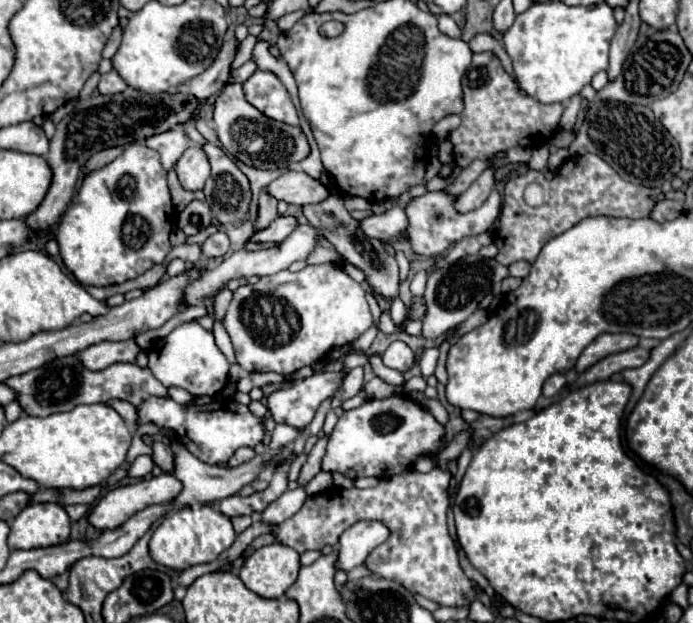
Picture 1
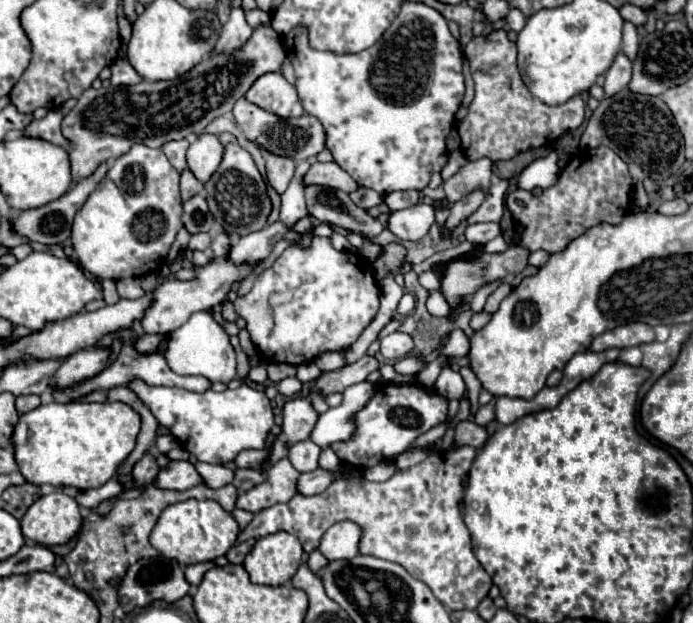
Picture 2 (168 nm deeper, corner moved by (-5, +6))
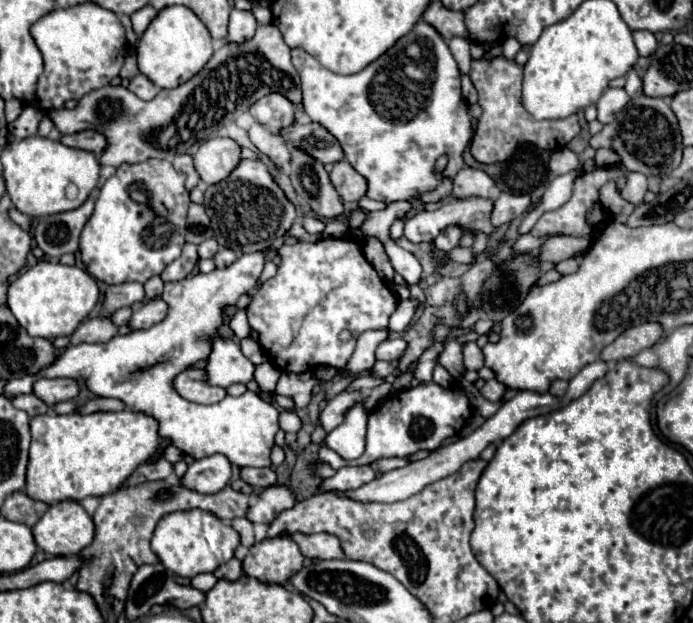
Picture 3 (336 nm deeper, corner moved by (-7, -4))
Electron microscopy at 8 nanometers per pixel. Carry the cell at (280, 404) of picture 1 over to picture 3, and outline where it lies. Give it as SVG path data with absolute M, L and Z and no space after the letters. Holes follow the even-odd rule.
M376 360L374 366L370 368L370 376L374 376L374 378L386 378L392 372L394 372L394 362L380 362L380 360Z

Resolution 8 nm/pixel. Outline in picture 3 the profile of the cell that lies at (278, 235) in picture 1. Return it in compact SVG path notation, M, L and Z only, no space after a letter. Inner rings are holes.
M252 252L252 254L242 254L234 264L214 270L210 274L196 274L192 278L184 278L178 282L168 282L164 286L162 298L168 302L170 310L168 316L160 322L154 324L148 330L134 330L130 334L118 334L110 338L108 342L96 342L96 344L78 344L78 346L68 346L66 350L60 352L60 356L46 368L42 368L38 374L28 374L24 378L16 378L6 382L4 386L4 396L14 398L18 394L32 394L34 392L34 382L40 378L74 378L74 380L84 380L86 386L96 394L96 396L106 396L106 398L120 398L130 410L142 412L148 416L154 416L158 422L158 436L172 440L172 444L182 450L184 454L192 456L194 460L214 456L214 454L224 454L230 464L234 466L270 466L270 452L274 448L274 436L280 430L278 428L278 410L274 404L262 400L256 392L244 392L242 396L226 396L218 404L202 406L184 400L174 388L172 388L172 378L192 366L198 360L204 360L210 352L208 340L216 336L216 328L222 322L222 308L228 304L236 304L238 298L252 288L256 288L258 278L262 274L262 268L266 264L268 256L266 252Z

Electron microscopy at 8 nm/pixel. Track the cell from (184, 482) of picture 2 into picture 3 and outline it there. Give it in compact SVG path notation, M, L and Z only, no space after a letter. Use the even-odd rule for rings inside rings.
M222 454L196 460L188 466L186 474L180 478L180 484L198 494L216 494L230 480L230 462Z

